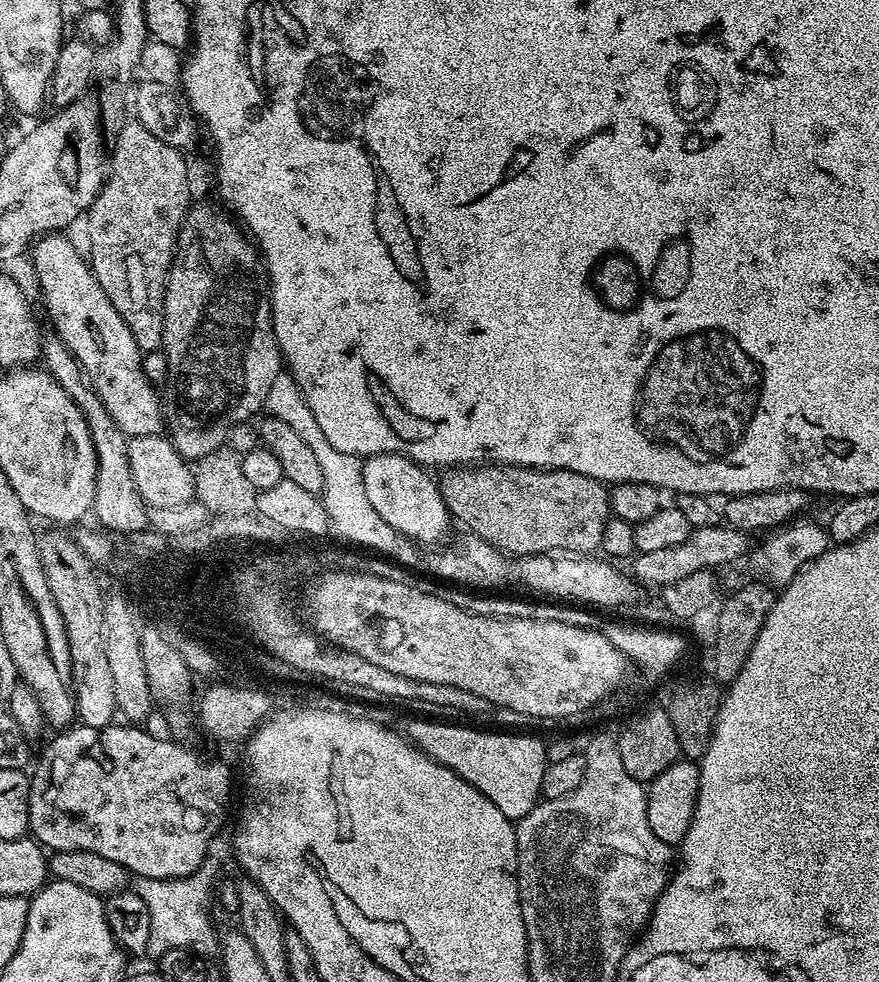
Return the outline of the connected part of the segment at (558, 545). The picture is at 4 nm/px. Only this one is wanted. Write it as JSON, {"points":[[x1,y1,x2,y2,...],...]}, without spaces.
{"points":[[481,464,479,466,453,466,443,473,444,477,439,477,438,483,440,493,442,494,442,502,446,502,448,507,448,515,453,521,456,520,460,524,465,524,467,531,471,535,478,536,490,542,501,552,511,554,513,557,522,556,538,556,541,554,592,554,597,551,604,543,604,528,610,519,610,492,605,485,594,478,586,478,586,474,578,474,570,470,562,470,561,468,521,468,514,464]]}

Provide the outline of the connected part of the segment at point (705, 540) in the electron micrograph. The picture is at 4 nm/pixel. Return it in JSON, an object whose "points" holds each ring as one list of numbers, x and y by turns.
{"points":[[713,526,711,528,693,528,688,533,686,542,678,546,666,546,666,550,650,550,639,553,631,561,630,572,637,581,649,584,652,588,663,589,682,582,682,578,690,578,690,574,698,574,698,570,720,570,723,564,732,564,735,560,742,561,749,555,749,533,727,526]]}

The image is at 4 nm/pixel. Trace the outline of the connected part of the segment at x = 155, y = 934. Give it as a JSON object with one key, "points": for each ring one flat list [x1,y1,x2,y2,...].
{"points":[[221,832,210,838,206,846,206,857,196,874,185,880,146,879,137,877,134,891,146,902,150,913,150,935,145,955,152,960,158,960,167,950,176,948,209,958,217,957,220,953,219,933,212,928,208,916,208,904,214,896,215,888,223,875,224,864,231,859,233,841,227,833]]}

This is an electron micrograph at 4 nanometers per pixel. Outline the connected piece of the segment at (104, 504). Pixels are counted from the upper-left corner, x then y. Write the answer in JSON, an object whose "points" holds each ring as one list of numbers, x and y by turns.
{"points":[[52,334,48,340,42,344,42,364,48,369,52,377,64,390,74,398,74,402,82,410,82,414,88,423,92,445,96,451,96,493,94,494,94,516,97,516,103,527,112,531,128,532,142,531,149,527,148,515,150,509,144,503,144,499,138,494,138,486,134,486,134,474,130,472,130,458,128,457,129,437,114,422,102,406,102,400,92,389,92,383,88,380,88,375,84,373,84,368,76,361,74,354,64,345,60,337]]}

